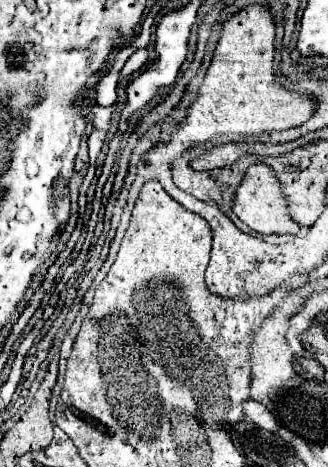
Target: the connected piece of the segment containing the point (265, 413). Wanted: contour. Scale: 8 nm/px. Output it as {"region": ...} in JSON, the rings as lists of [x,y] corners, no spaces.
{"region":[[[251,398],[243,402],[243,412],[245,412],[245,416],[247,416],[257,428],[271,430],[271,432],[275,432],[275,430],[279,428],[279,424],[275,422],[273,414],[271,414],[263,404],[259,404],[259,402],[251,400]]]}

